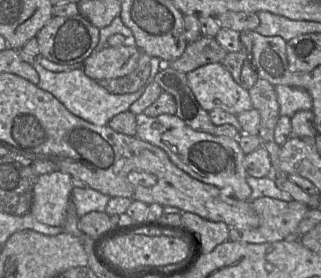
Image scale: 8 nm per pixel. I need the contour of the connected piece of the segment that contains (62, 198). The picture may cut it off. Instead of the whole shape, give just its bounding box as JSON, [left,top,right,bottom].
[30,171,71,227]

